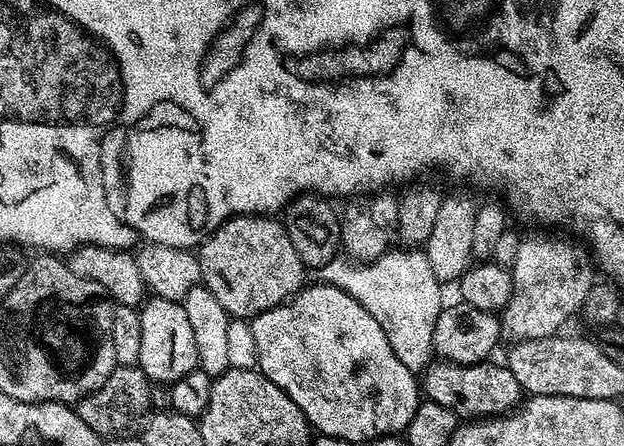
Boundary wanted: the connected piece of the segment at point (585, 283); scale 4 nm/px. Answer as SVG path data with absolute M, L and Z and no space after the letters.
M555 235L522 238L517 259L510 268L513 293L499 315L502 340L516 344L521 340L548 339L582 310L585 297L589 297L597 282L592 260L584 248L583 251L577 244Z

